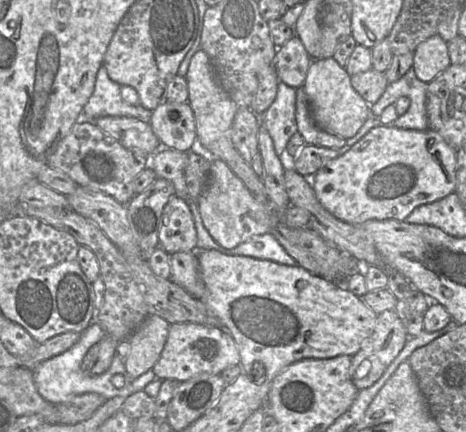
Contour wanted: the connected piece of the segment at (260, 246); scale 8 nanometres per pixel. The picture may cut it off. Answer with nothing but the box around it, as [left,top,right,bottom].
[232,232,297,266]

